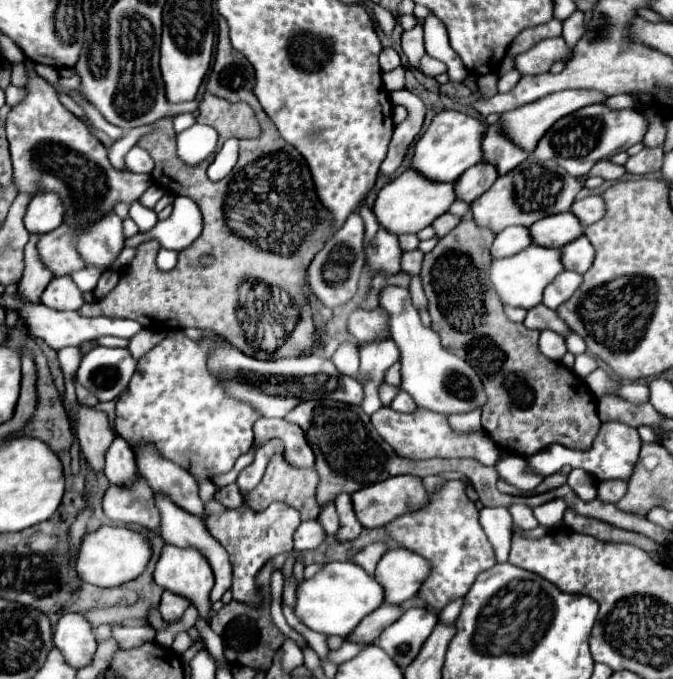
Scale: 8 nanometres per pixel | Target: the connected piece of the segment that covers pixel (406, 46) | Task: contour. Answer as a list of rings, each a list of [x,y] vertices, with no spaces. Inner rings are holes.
[[[416,18],[416,26],[402,34],[402,50],[412,68],[418,68],[418,60],[424,56],[424,20]]]

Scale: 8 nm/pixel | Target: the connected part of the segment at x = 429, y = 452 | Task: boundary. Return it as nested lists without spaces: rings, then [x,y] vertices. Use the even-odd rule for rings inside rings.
[[[380,408],[372,416],[372,424],[378,434],[400,454],[406,458],[472,458],[484,466],[494,466],[500,458],[500,448],[486,436],[486,432],[478,432],[478,436],[458,436],[448,426],[446,416],[426,410],[416,410],[412,414],[394,412],[392,408]]]

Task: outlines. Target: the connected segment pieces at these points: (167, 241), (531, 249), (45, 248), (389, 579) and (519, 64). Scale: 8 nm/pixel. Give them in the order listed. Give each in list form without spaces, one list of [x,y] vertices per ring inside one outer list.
[[[186,196],[174,198],[174,210],[168,220],[158,222],[150,232],[136,234],[126,239],[124,247],[138,247],[147,240],[158,240],[162,248],[170,250],[184,250],[202,234],[202,212],[198,204]]]
[[[530,244],[528,248],[524,248],[522,252],[514,254],[514,256],[494,260],[492,266],[490,266],[490,282],[492,282],[502,304],[530,310],[530,308],[534,308],[536,304],[542,302],[542,290],[562,270],[564,268],[562,268],[562,262],[558,260],[558,250]]]
[[[56,228],[54,232],[42,234],[36,250],[40,254],[40,260],[44,262],[44,266],[58,278],[58,276],[70,276],[72,272],[80,270],[82,258],[78,256],[78,252],[72,246],[72,236],[70,232],[66,232],[66,228]]]
[[[406,548],[388,550],[386,560],[380,560],[376,566],[376,582],[384,588],[384,602],[398,606],[412,598],[428,570],[428,562],[414,552]]]
[[[558,36],[558,38],[544,38],[536,46],[532,46],[530,50],[518,54],[514,68],[522,76],[542,74],[542,72],[548,72],[550,66],[556,60],[560,60],[560,58],[566,60],[566,58],[570,58],[570,54],[572,52],[566,48],[566,42],[564,42],[562,36]]]

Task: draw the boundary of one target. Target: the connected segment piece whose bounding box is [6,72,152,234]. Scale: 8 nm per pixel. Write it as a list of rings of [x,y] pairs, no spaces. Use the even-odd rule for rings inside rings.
[[[28,72],[28,96],[24,102],[20,102],[18,106],[14,106],[8,114],[6,120],[6,134],[8,134],[8,142],[10,142],[10,154],[12,154],[12,166],[14,166],[14,184],[18,188],[18,192],[24,192],[28,196],[36,196],[42,192],[54,192],[60,196],[62,204],[64,204],[64,224],[78,234],[80,228],[86,228],[90,224],[94,224],[96,220],[100,220],[104,214],[112,212],[114,204],[124,202],[124,204],[132,204],[134,200],[138,200],[142,196],[142,192],[152,184],[148,174],[134,174],[128,170],[116,170],[106,156],[106,146],[94,138],[88,128],[84,126],[84,122],[80,118],[76,118],[72,112],[68,112],[60,100],[58,94],[54,92],[54,88],[44,80],[38,78],[36,74]]]

